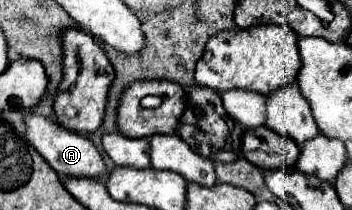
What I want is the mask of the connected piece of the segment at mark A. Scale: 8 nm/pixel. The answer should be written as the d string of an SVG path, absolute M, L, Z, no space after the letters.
M29 112L25 116L25 124L27 124L27 140L33 144L33 148L51 164L51 168L59 174L59 176L79 176L79 178L99 178L105 172L105 164L103 158L99 154L99 150L93 146L93 142L89 138L85 138L83 134L71 132L63 126L59 126L55 120L39 116L35 112Z

